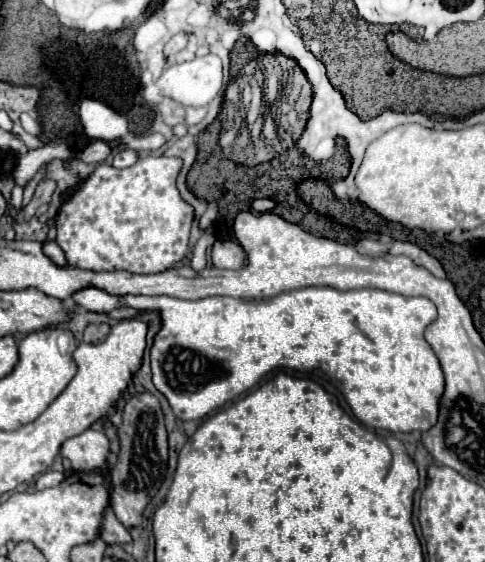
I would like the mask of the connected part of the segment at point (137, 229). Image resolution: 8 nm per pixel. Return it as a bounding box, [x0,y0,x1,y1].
[54,157,194,274]

